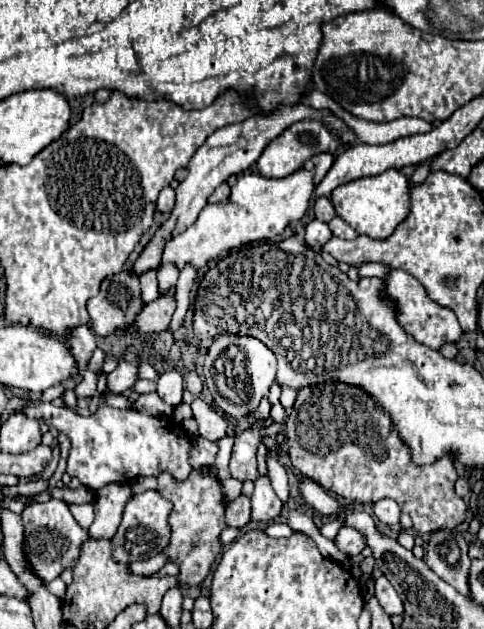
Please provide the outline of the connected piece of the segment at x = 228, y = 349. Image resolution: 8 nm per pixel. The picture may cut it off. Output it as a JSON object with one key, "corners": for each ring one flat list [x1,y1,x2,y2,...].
{"corners":[[220,335,212,341,202,369,214,405,228,417,238,419,254,413,262,397,268,397,270,385,276,379,276,355,254,337]]}

